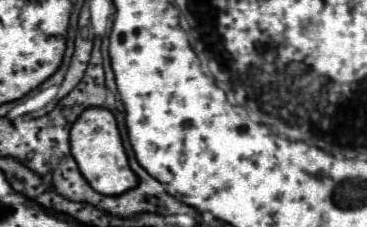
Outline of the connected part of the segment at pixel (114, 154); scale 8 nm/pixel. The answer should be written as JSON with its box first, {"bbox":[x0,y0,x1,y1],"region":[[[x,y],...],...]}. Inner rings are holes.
{"bbox":[71,106,137,194],"region":[[[91,106],[85,108],[83,114],[73,122],[71,126],[71,154],[83,174],[83,178],[97,190],[99,194],[123,194],[129,190],[129,186],[137,184],[137,178],[133,178],[133,172],[127,162],[127,154],[121,144],[121,136],[117,130],[117,122],[111,110]]]}

